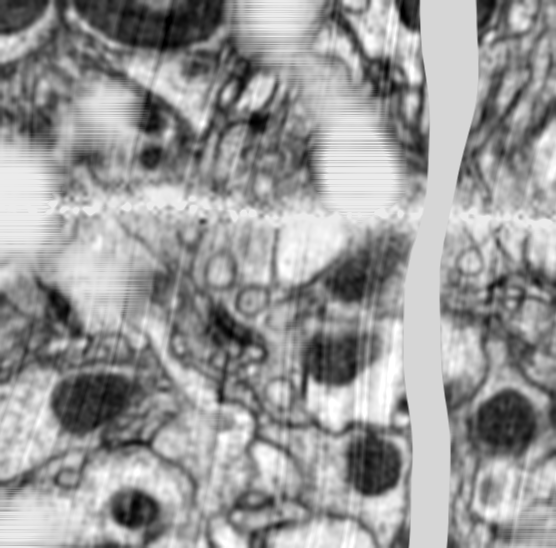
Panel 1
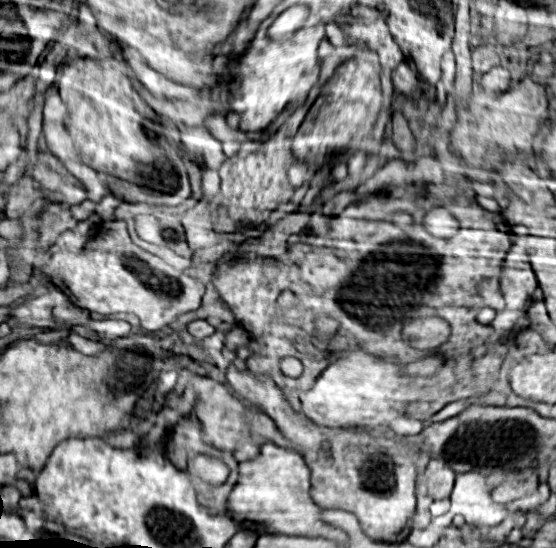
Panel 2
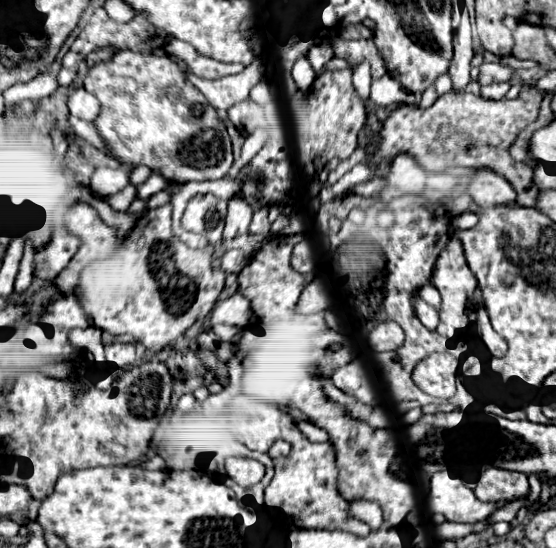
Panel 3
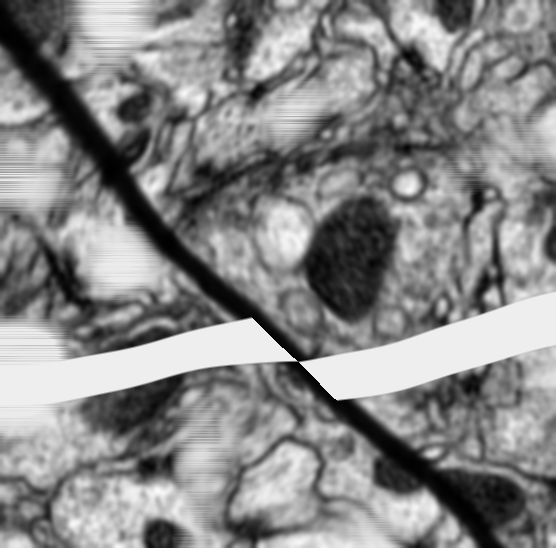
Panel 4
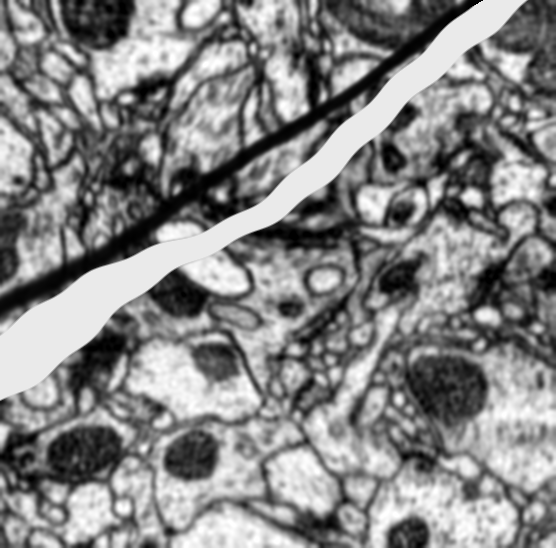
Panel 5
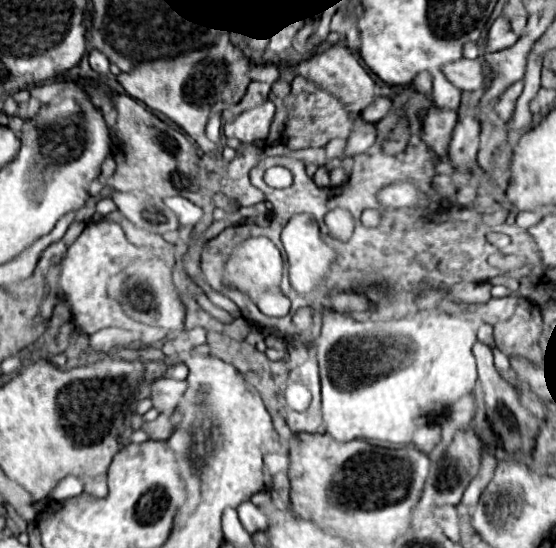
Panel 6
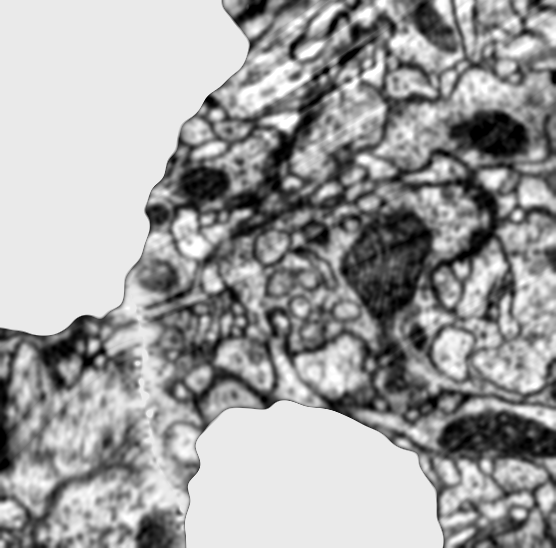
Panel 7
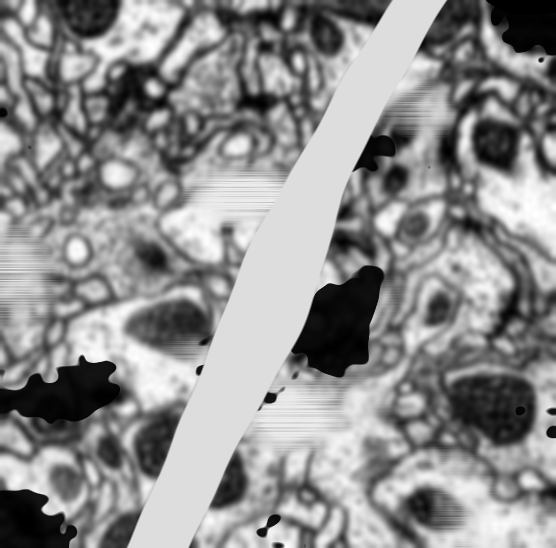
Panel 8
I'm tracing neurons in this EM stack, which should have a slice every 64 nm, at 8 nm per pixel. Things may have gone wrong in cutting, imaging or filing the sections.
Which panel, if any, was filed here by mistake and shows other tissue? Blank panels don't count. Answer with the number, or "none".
none

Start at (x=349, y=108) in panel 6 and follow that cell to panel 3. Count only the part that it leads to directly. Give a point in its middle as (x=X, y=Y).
(x=355, y=52)

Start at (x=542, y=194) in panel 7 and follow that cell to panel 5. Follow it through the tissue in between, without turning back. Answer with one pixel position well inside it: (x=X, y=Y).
(x=56, y=139)

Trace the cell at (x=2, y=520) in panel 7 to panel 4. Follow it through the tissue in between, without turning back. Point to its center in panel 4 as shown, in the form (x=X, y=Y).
(x=6, y=494)

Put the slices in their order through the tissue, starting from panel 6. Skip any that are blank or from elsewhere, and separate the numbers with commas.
6, 8, 1, 5, 4, 2, 3, 7

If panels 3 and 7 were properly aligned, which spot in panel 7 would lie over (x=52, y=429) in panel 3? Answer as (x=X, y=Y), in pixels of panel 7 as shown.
(x=43, y=421)

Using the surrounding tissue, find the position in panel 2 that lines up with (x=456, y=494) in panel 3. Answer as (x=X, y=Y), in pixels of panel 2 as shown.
(x=474, y=497)

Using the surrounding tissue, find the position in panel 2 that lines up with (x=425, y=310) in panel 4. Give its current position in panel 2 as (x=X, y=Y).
(x=467, y=317)

